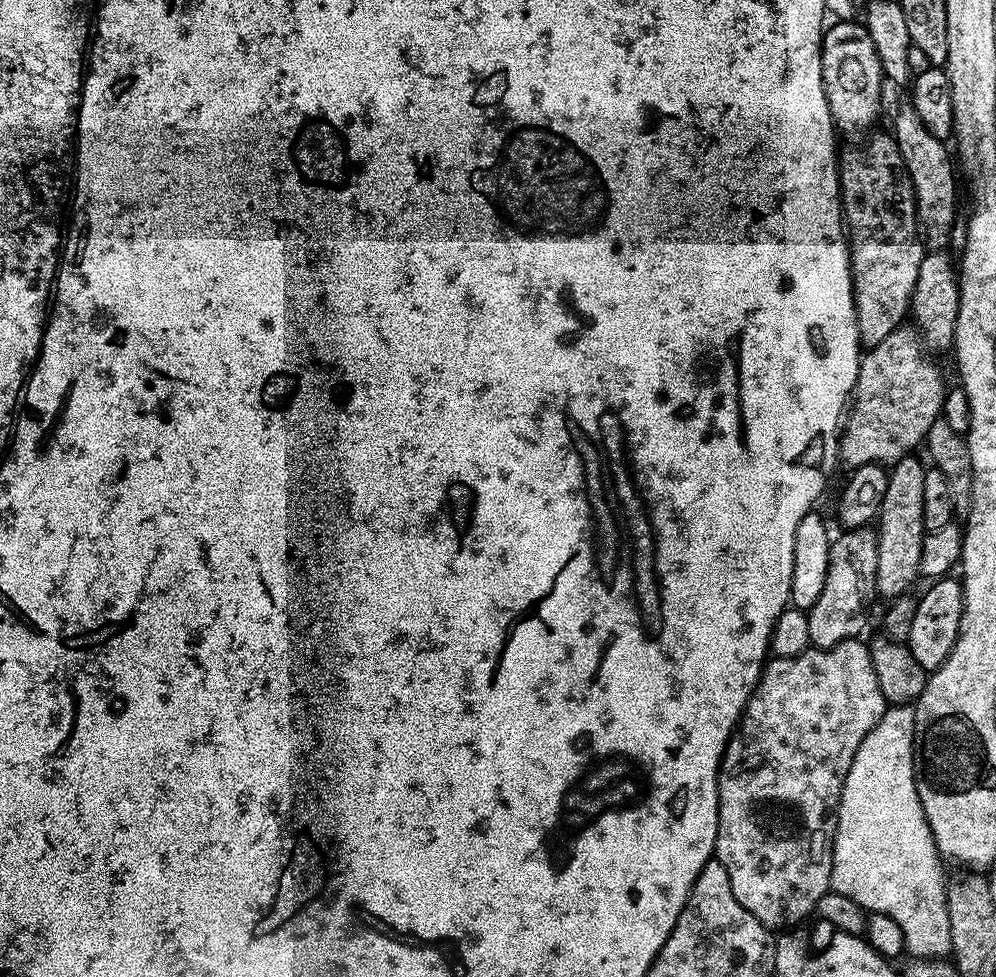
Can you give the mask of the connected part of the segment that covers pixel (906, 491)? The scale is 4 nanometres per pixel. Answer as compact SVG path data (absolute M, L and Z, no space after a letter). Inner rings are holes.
M919 455L903 456L897 464L891 465L888 472L888 485L885 497L882 498L878 513L880 528L876 532L878 542L878 574L876 575L877 593L885 598L905 595L908 588L920 576L920 558L922 556L922 542L924 541L924 523L922 522L922 482L926 471L926 464L919 460Z

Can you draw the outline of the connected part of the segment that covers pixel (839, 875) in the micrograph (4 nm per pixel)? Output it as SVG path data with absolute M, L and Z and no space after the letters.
M894 704L885 707L880 721L872 727L870 734L866 734L866 738L862 738L862 742L854 754L854 762L846 774L846 782L840 795L840 807L836 813L836 839L832 842L832 883L830 888L831 891L842 894L854 902L858 902L858 906L867 910L869 913L889 915L901 927L907 955L912 958L930 960L933 958L947 957L951 953L952 943L950 942L948 893L946 891L946 879L944 880L943 866L945 867L945 865L942 863L940 851L936 849L936 843L932 837L930 826L926 822L926 814L922 810L922 802L918 798L918 790L916 789L916 771L914 770L914 758L912 757L915 729L915 707L907 704Z

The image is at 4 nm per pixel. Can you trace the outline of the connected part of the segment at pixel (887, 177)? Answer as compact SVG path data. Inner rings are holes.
M880 132L877 136L869 135L861 148L856 148L853 152L848 152L839 157L840 166L840 206L844 217L844 227L848 238L848 257L852 263L852 293L854 294L854 306L856 307L856 317L858 318L858 330L860 331L860 343L865 349L878 346L882 338L886 338L894 329L901 327L905 323L912 306L912 295L914 294L914 282L918 282L918 266L922 266L922 258L926 251L925 241L922 239L920 222L916 219L916 195L912 189L912 179L906 170L906 162L902 158L902 150L898 150L898 142L895 135Z

